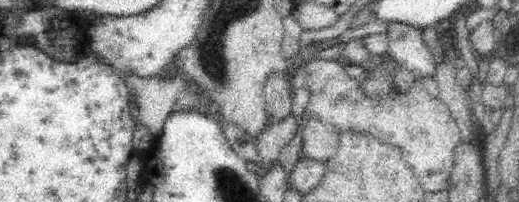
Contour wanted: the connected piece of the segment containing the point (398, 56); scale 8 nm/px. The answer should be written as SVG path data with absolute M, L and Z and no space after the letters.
M392 22L387 29L387 53L393 60L410 71L414 78L435 75L435 65L426 48L421 31L412 26Z

